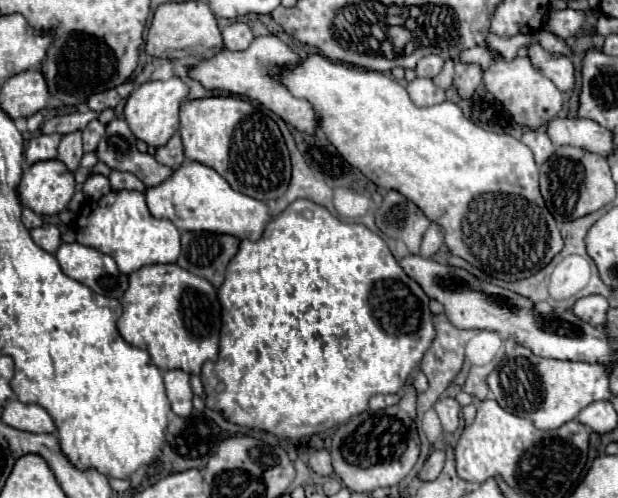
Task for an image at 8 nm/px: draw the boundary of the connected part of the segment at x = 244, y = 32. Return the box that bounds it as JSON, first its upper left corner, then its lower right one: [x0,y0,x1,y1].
[222,22,254,50]

